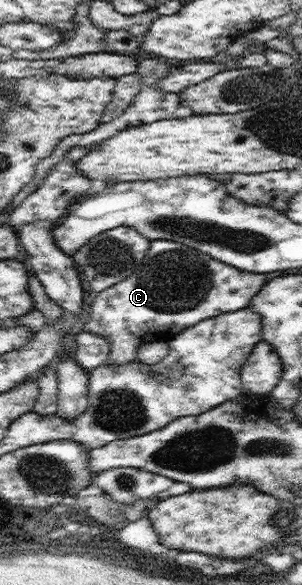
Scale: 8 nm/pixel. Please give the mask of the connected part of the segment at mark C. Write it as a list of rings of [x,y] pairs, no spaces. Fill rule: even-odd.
[[[166,240],[151,242],[144,260],[119,283],[108,287],[95,298],[89,318],[80,322],[85,331],[96,333],[108,339],[111,351],[106,363],[123,365],[137,360],[137,349],[143,343],[152,341],[171,341],[171,338],[185,328],[193,327],[204,319],[217,317],[225,313],[243,310],[251,304],[267,281],[262,273],[243,271],[227,265],[193,247]]]

